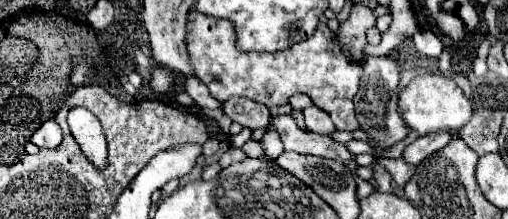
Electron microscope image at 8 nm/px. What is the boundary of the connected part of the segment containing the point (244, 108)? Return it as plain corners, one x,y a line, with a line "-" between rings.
229,98
223,104
225,114
233,120
239,122
243,128
263,128
267,127
272,118
269,109
263,104
257,104
249,98

